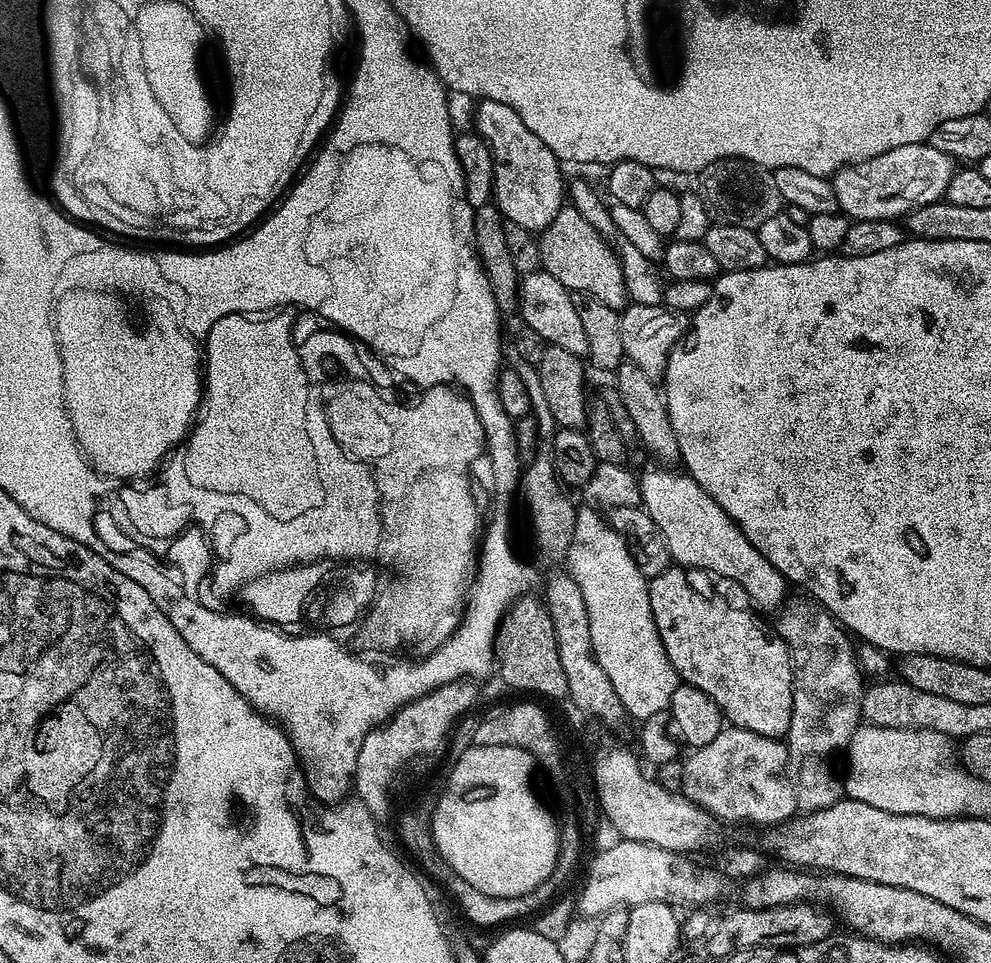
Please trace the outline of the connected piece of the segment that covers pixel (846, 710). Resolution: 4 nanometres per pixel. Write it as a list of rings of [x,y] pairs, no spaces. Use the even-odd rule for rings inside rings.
[[[803,601],[798,602],[790,608],[792,613],[794,613],[794,618],[786,618],[784,620],[782,617],[778,616],[774,622],[774,630],[777,634],[777,637],[780,639],[782,635],[786,634],[786,637],[782,640],[787,648],[794,648],[794,650],[798,650],[798,652],[794,652],[794,656],[796,656],[796,671],[792,673],[792,712],[791,712],[791,726],[788,731],[788,735],[786,737],[786,743],[788,746],[787,752],[787,777],[790,781],[790,786],[793,787],[794,798],[797,805],[797,809],[804,814],[810,812],[817,812],[820,809],[825,809],[826,806],[833,805],[834,802],[843,799],[845,795],[844,785],[840,783],[832,776],[832,772],[830,769],[826,768],[824,762],[826,759],[832,757],[838,750],[843,751],[849,741],[852,739],[852,736],[856,729],[859,727],[861,721],[861,698],[863,696],[864,682],[862,682],[862,678],[864,679],[863,671],[860,667],[859,663],[859,655],[851,638],[851,635],[837,622],[835,617],[832,617],[827,611],[820,607],[815,601]]]

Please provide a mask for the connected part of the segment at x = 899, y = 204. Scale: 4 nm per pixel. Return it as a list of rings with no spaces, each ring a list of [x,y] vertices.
[[[931,142],[898,146],[870,158],[866,162],[841,168],[831,177],[837,206],[841,213],[858,220],[891,220],[907,217],[909,212],[927,204],[945,199],[950,178],[957,172],[957,165],[951,156],[942,154]]]

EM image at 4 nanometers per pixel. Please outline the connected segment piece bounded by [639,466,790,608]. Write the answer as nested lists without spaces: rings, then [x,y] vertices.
[[[656,466],[639,473],[640,504],[644,511],[654,518],[654,526],[662,530],[666,546],[673,561],[685,569],[701,568],[704,572],[713,572],[724,580],[733,580],[760,608],[776,608],[790,591],[790,585],[784,575],[742,534],[738,525],[694,482],[694,478],[683,471],[671,472],[671,467]]]

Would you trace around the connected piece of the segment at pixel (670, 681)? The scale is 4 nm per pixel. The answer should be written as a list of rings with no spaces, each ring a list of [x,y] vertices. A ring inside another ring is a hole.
[[[584,506],[576,514],[572,544],[566,553],[567,559],[567,575],[572,576],[574,582],[578,582],[578,590],[582,590],[582,598],[586,602],[586,614],[590,614],[590,638],[594,642],[594,654],[613,683],[614,694],[618,694],[625,713],[629,717],[633,716],[636,722],[642,722],[650,718],[650,714],[668,712],[670,698],[674,698],[674,690],[682,681],[670,658],[666,658],[666,650],[662,646],[654,614],[650,610],[649,577],[644,576],[636,565],[628,543],[613,530],[597,509]]]

